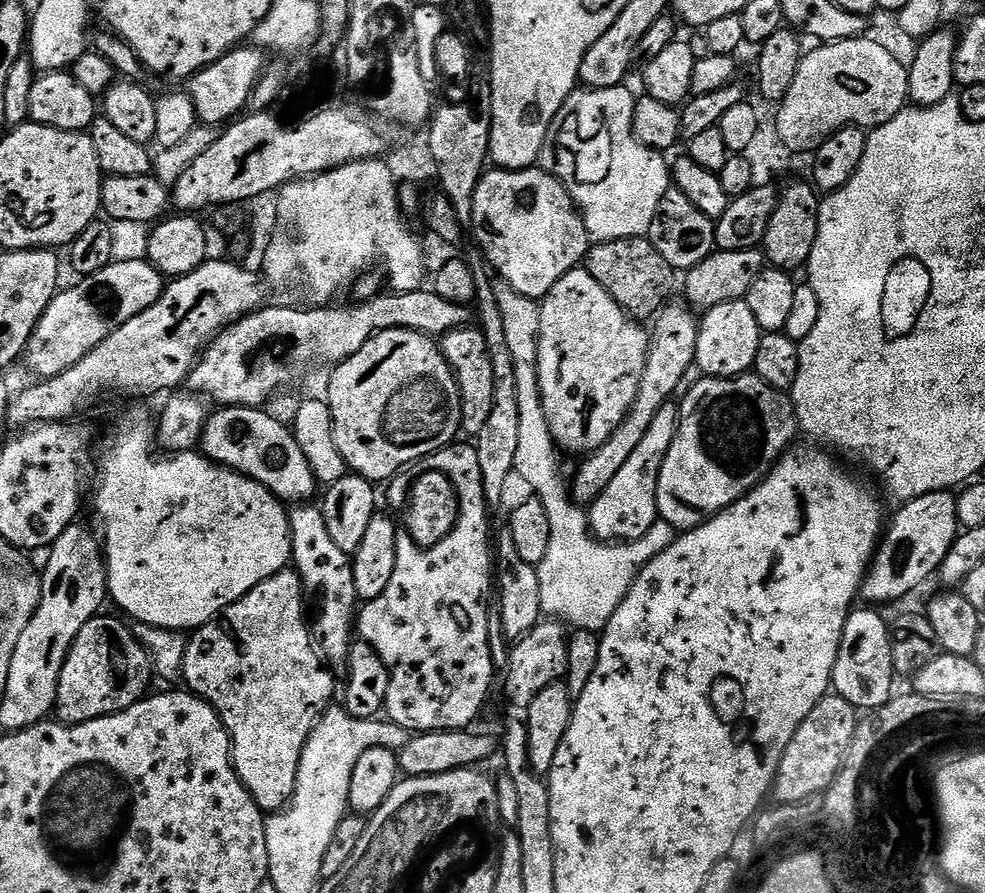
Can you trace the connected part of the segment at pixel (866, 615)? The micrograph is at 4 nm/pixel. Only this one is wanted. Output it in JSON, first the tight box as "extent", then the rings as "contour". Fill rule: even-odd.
{"extent":[832,607,898,710],"contour":[[[863,607],[848,613],[848,621],[840,633],[840,649],[832,671],[832,688],[835,695],[846,698],[846,702],[858,710],[873,710],[893,699],[892,679],[897,679],[898,673],[892,655],[894,636],[890,624],[888,628],[887,622],[876,613],[879,611]]]}

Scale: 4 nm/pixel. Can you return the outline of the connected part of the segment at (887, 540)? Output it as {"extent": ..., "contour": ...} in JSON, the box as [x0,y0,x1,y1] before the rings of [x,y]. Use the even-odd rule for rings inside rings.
{"extent":[862,491,962,605],"contour":[[[951,491],[931,492],[905,500],[899,505],[896,517],[891,517],[886,531],[872,558],[868,575],[864,578],[862,596],[869,605],[892,604],[908,596],[919,584],[935,577],[944,565],[944,559],[956,537],[961,535],[962,525],[958,518],[957,497]]]}

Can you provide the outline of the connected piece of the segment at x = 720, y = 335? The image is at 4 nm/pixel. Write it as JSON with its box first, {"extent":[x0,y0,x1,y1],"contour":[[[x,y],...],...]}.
{"extent":[695,299,762,377],"contour":[[[747,299],[722,302],[707,309],[698,327],[700,333],[696,343],[695,367],[701,368],[705,377],[743,376],[755,365],[762,333],[758,322],[754,322],[754,314],[750,311]]]}

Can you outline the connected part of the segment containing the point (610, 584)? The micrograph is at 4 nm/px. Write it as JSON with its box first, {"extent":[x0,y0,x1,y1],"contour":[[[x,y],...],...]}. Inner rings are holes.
{"extent":[502,295,678,634],"contour":[[[513,295],[511,299],[512,304],[505,303],[502,309],[506,341],[510,346],[518,388],[519,441],[514,457],[514,472],[517,477],[520,475],[532,487],[531,495],[540,500],[542,506],[546,506],[546,514],[550,514],[550,546],[546,550],[546,558],[542,558],[536,570],[538,582],[542,586],[540,610],[545,617],[555,618],[573,629],[600,634],[610,622],[614,610],[618,610],[618,606],[626,598],[630,586],[638,578],[641,570],[655,556],[662,554],[662,550],[671,546],[678,532],[670,526],[670,522],[659,519],[654,526],[650,526],[650,530],[646,530],[646,534],[642,534],[637,540],[605,542],[594,535],[590,527],[589,513],[573,500],[566,480],[564,484],[564,476],[560,473],[560,460],[556,457],[558,455],[556,440],[550,434],[550,422],[546,422],[546,410],[542,406],[542,394],[538,382],[540,304],[528,299],[527,296]]]}

